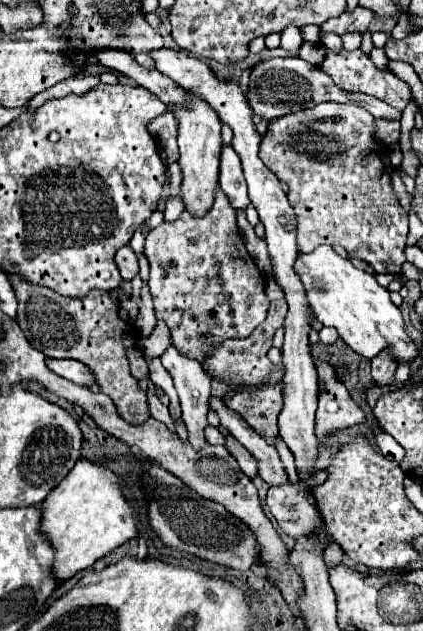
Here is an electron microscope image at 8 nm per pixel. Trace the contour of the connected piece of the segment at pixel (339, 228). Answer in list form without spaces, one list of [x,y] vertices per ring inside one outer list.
[[[325,102],[309,110],[281,116],[269,122],[261,138],[259,156],[263,164],[289,186],[287,198],[297,216],[297,246],[301,252],[309,252],[319,244],[339,244],[351,258],[367,260],[377,274],[393,274],[405,284],[401,264],[405,262],[407,212],[393,190],[391,174],[395,168],[391,166],[389,150],[375,138],[375,118],[371,112],[353,104]]]

